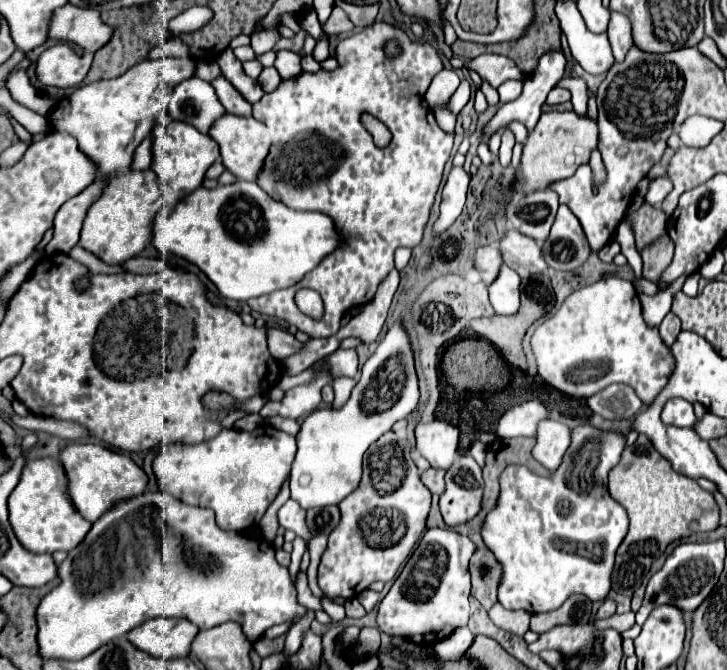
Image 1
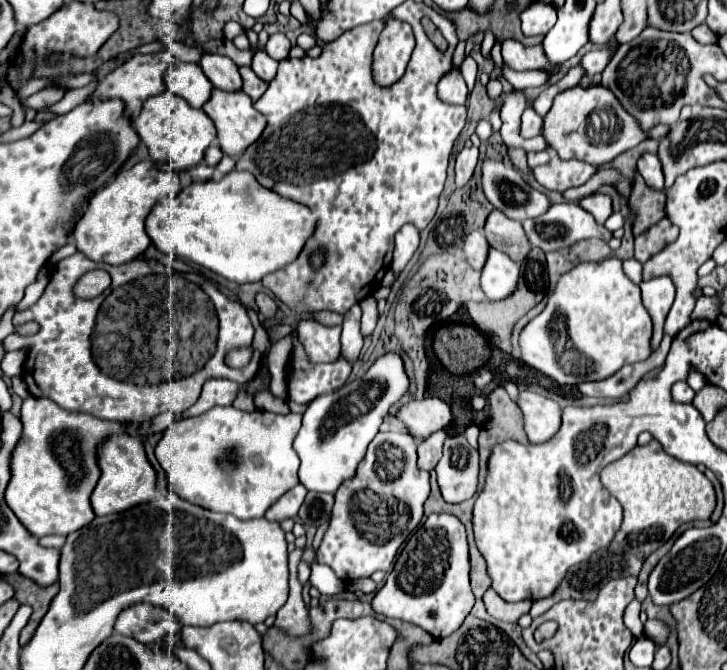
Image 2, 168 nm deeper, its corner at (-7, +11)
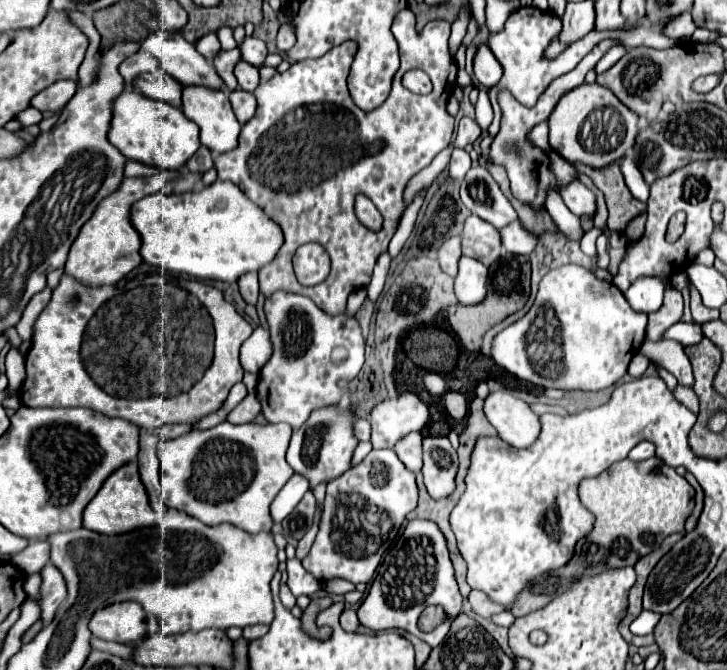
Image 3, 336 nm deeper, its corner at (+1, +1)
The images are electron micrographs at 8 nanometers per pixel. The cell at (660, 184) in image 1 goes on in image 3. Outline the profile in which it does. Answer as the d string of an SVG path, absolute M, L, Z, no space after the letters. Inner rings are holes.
M626 153L626 155L624 155L624 161L622 161L620 167L622 167L622 173L624 173L624 179L626 179L626 185L628 185L630 193L632 193L636 199L640 199L640 201L648 201L650 187L648 187L648 183L644 181L640 169L636 167L632 153Z

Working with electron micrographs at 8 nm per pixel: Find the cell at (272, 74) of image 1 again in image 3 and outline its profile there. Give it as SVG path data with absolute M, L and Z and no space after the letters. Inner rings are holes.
M240 61L238 67L234 69L234 75L238 79L238 85L240 89L244 91L254 91L258 85L260 85L260 73L258 73L258 67L246 63L246 61Z

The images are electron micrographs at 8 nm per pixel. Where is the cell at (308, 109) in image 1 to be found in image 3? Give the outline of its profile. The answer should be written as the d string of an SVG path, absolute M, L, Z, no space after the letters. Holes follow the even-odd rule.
M402 9L393 21L391 31L398 45L400 45L402 67L398 69L398 73L396 73L396 77L394 77L394 85L392 85L390 97L388 97L378 109L366 113L366 111L362 111L362 109L352 101L350 91L348 91L348 85L346 85L346 81L344 81L344 71L350 71L350 41L344 41L344 43L338 45L338 47L332 47L324 57L298 61L298 63L294 63L288 71L274 75L274 77L272 77L270 81L266 81L266 83L260 83L258 89L254 91L254 95L256 95L256 99L258 99L256 115L242 127L238 147L236 147L234 151L230 151L230 153L214 155L214 167L216 167L216 171L218 171L218 179L222 179L222 181L232 181L234 185L238 185L238 187L246 193L246 197L252 199L258 207L262 207L262 209L266 211L266 215L272 215L274 221L280 223L280 225L282 225L282 231L286 233L286 243L282 245L282 251L276 255L274 263L266 265L266 269L264 269L262 273L258 273L258 277L260 277L260 293L264 293L266 297L270 297L270 295L276 293L276 291L300 293L300 295L310 297L310 299L312 299L324 313L328 313L328 315L342 315L342 313L346 311L346 299L348 299L348 295L354 293L356 289L366 287L366 285L370 283L372 269L374 269L374 263L376 263L378 255L380 255L380 253L386 253L386 249L388 249L388 243L390 243L390 239L392 239L392 235L394 235L394 231L396 231L396 227L398 227L398 221L400 221L404 209L408 207L406 201L404 201L404 189L406 189L408 181L410 181L418 171L422 171L424 167L428 167L428 165L432 163L432 159L434 159L434 157L436 157L436 155L450 143L450 139L452 139L452 131L454 131L454 117L446 111L446 103L448 103L448 97L452 95L452 91L454 91L454 87L456 87L456 63L454 63L452 55L448 53L450 23L448 23L448 21L430 21L430 23L426 23L426 27L424 27L420 33L416 33L414 27L416 27L416 17L414 17L414 13L412 13L410 9ZM408 69L422 69L422 71L428 73L428 77L432 79L432 85L434 85L434 89L432 89L430 95L414 95L414 93L410 93L408 89L402 87L402 75L404 75ZM360 193L366 195L366 197L376 205L376 209L382 213L384 223L382 223L382 229L380 229L380 231L370 231L368 227L364 227L364 225L358 221L358 217L356 217L356 213L354 213L354 201L356 201L356 195L360 195ZM310 241L320 243L320 245L328 251L330 261L332 261L332 271L330 271L330 275L328 275L326 281L322 281L322 283L318 283L318 285L314 285L314 287L304 287L304 285L298 285L296 279L294 279L292 257L294 257L294 253L296 253L296 249L298 249L300 245L310 243Z

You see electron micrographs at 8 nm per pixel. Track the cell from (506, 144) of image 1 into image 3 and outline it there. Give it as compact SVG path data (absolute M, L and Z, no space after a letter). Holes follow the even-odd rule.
M520 7L518 11L514 11L514 13L508 17L508 21L506 21L506 25L504 25L504 29L502 29L500 33L490 35L488 47L492 49L492 53L496 55L496 59L498 59L500 65L504 67L504 77L500 79L498 85L494 85L488 92L494 112L492 125L490 125L490 129L488 129L488 133L490 133L492 137L496 137L498 131L500 131L500 119L502 119L502 111L500 111L500 105L498 105L498 93L500 93L500 91L506 89L506 91L512 93L512 97L514 97L518 103L522 103L522 105L526 105L526 107L534 107L534 103L538 101L538 97L546 91L546 87L548 87L556 77L560 77L560 75L572 71L572 69L578 65L578 61L582 61L582 57L586 57L586 55L592 51L592 47L598 45L598 43L604 41L604 39L614 39L614 41L618 41L618 43L620 43L622 47L626 47L626 49L630 49L630 47L640 47L640 45L668 49L668 47L678 45L678 39L670 39L670 37L666 37L666 35L660 35L660 31L650 29L650 27L646 27L646 25L642 25L642 27L638 27L638 29L634 29L634 31L622 31L622 29L620 29L620 31L590 31L584 39L580 39L578 43L572 43L562 55L558 55L556 59L548 61L548 59L542 57L542 53L544 53L544 47L550 43L550 39L552 39L554 35L558 35L558 31L560 31L560 19L558 19L552 11L540 11L540 9L536 9L536 7Z

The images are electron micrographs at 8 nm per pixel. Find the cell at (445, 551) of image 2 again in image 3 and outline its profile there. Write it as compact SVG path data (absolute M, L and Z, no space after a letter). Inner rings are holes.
M428 519L408 521L406 529L394 541L382 565L378 567L370 593L358 609L360 623L372 631L404 629L426 641L430 647L438 647L450 631L450 621L460 613L462 613L462 595L456 585L454 567L442 531L434 521ZM426 605L440 605L446 613L446 621L432 633L422 633L418 629L418 617L426 609Z

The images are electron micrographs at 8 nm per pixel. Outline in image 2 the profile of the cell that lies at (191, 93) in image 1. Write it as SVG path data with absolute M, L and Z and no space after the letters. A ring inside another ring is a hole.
M176 61L174 67L170 67L164 73L164 81L172 93L186 99L188 105L196 109L200 109L206 103L212 91L210 81L206 79L206 75L202 75L202 69L196 63Z

